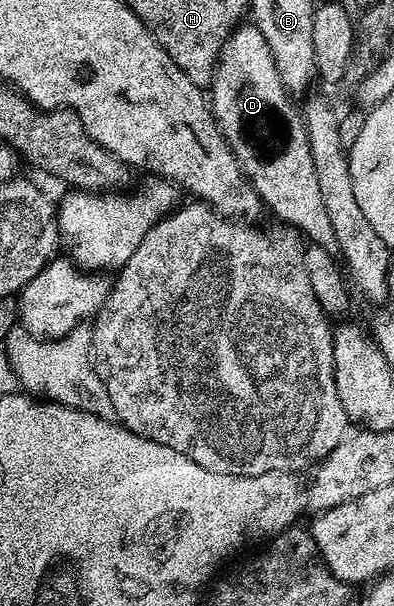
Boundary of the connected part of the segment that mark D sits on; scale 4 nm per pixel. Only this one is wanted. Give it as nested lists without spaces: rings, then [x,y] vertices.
[[[250,22],[240,23],[223,43],[215,65],[215,76],[209,85],[209,103],[219,124],[221,134],[231,147],[232,154],[243,167],[243,174],[250,180],[259,195],[262,207],[275,215],[278,221],[298,229],[312,244],[319,244],[334,257],[339,256],[337,234],[329,222],[325,202],[321,202],[321,186],[317,182],[317,169],[313,167],[313,154],[307,137],[307,127],[298,103],[294,104],[292,93],[285,90],[281,74],[277,74],[277,62],[265,42],[265,34]]]

